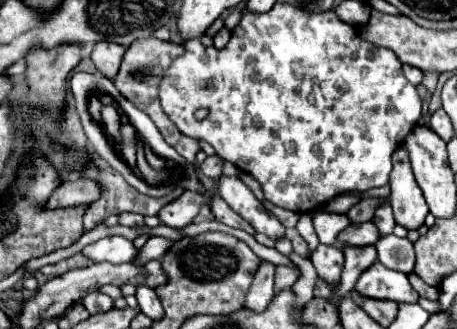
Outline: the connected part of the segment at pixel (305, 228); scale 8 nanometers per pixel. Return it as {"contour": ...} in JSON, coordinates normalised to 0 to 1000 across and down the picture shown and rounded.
{"contour":[[[661,650],[656,657],[656,669],[652,669],[652,681],[648,681],[648,699],[652,699],[652,711],[670,729],[670,742],[674,742],[674,784],[678,784],[678,772],[691,760],[691,748],[700,742],[696,736],[696,717],[691,717],[691,705],[687,705],[687,687],[683,687],[683,657],[678,650]]]}

